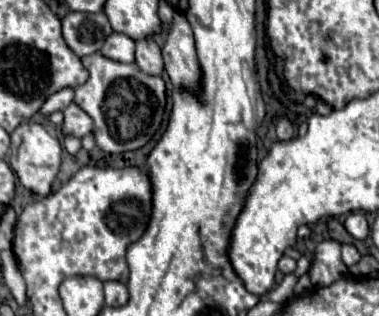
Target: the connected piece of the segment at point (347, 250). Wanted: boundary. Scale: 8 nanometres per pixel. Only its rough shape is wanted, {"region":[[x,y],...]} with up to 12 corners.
{"region":[[342,244],[342,260],[352,266],[360,260],[360,252],[352,244]]}

